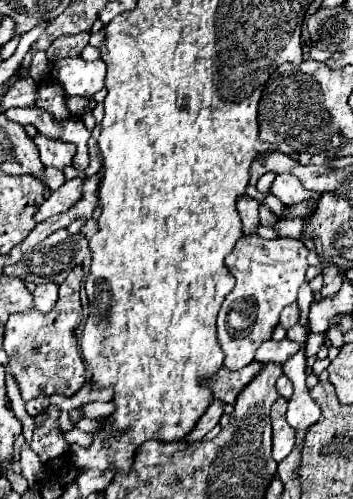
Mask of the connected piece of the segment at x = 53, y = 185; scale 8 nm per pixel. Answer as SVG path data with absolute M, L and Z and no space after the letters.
M44 166L44 172L48 172L46 182L48 182L50 190L56 190L56 188L60 188L60 186L66 182L62 170L56 170L56 168L48 168L48 166Z

